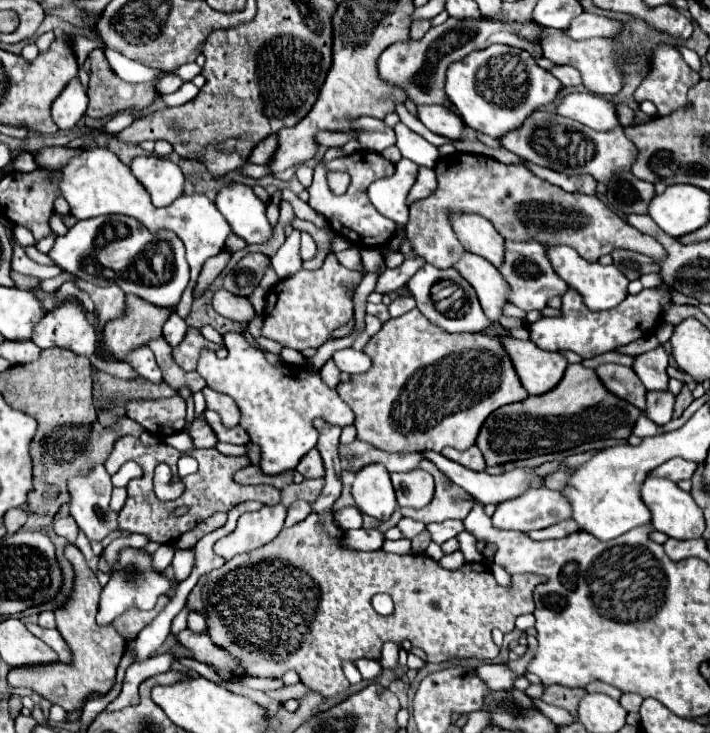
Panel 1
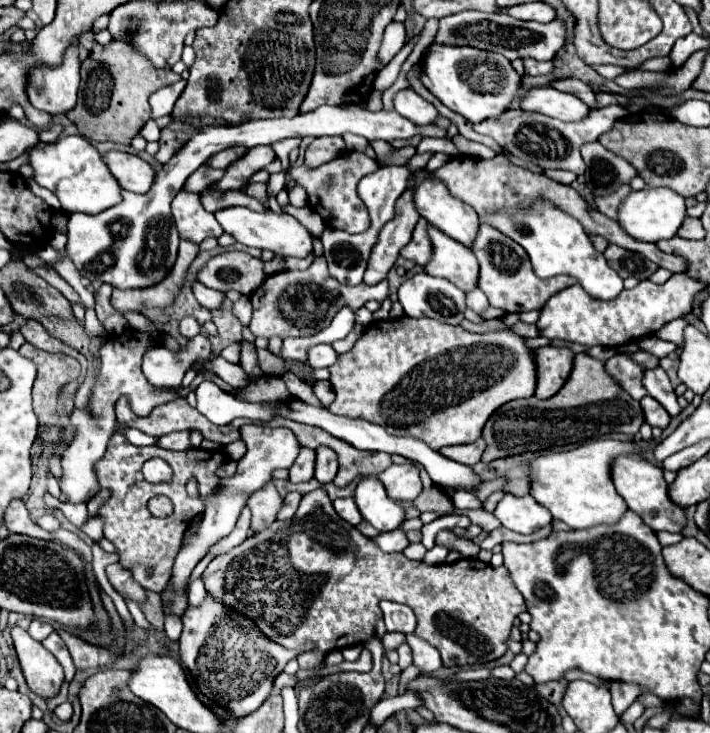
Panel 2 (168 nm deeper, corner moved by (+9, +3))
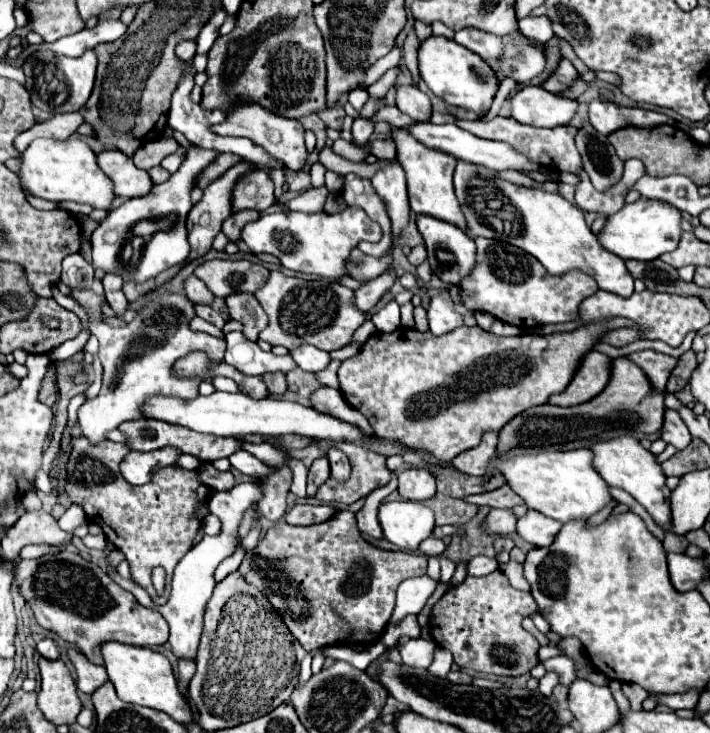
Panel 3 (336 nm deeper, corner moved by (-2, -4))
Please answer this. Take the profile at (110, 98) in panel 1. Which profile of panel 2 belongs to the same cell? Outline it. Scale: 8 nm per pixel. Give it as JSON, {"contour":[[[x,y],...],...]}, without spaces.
{"contour":[[[113,39],[109,47],[93,47],[89,57],[81,63],[79,99],[77,105],[65,115],[79,127],[79,135],[91,141],[131,145],[131,139],[151,117],[149,95],[179,79],[181,75],[171,69],[153,67],[153,63],[149,63],[141,51],[133,51],[129,43],[117,43],[117,39]]]}

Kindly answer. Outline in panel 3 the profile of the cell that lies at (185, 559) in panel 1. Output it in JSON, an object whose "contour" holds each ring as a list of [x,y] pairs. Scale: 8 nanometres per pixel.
{"contour":[[[180,658],[180,660],[178,660],[178,668],[180,668],[180,676],[178,676],[180,690],[182,690],[182,694],[188,698],[188,682],[190,682],[190,678],[194,676],[196,662],[194,662],[192,658]]]}

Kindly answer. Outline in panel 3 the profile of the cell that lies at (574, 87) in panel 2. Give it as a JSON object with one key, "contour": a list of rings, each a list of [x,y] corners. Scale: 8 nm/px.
{"contour":[[[562,58],[562,62],[558,64],[558,68],[556,68],[556,72],[542,84],[548,92],[554,92],[554,94],[558,94],[558,92],[562,92],[562,90],[566,90],[572,82],[576,82],[578,80],[578,72],[576,72],[576,68],[572,66],[572,62],[570,60],[566,60],[566,58]]]}

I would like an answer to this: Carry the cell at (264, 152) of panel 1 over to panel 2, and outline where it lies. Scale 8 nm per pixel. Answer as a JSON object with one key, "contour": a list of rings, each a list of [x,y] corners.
{"contour":[[[229,147],[229,149],[213,155],[213,157],[207,161],[207,165],[213,167],[213,169],[227,169],[233,161],[237,161],[239,157],[243,157],[245,151],[247,151],[247,147]]]}

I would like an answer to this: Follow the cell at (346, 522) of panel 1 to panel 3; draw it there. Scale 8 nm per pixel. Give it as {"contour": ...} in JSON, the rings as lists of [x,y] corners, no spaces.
{"contour":[[[393,472],[390,484],[386,484],[386,486],[382,486],[382,488],[374,490],[374,492],[366,498],[364,506],[356,512],[356,520],[358,520],[358,528],[360,528],[360,532],[364,532],[364,534],[368,534],[368,536],[374,536],[374,538],[382,538],[382,530],[380,530],[380,524],[378,524],[376,512],[378,512],[380,502],[382,502],[392,490],[396,490],[397,487],[397,475]]]}

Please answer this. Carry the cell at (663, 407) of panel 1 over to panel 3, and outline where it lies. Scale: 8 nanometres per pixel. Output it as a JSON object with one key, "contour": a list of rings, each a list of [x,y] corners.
{"contour":[[[666,410],[664,412],[664,426],[662,426],[662,440],[676,446],[678,450],[686,448],[692,440],[688,428],[684,426],[684,422],[680,422],[680,416],[674,410]]]}

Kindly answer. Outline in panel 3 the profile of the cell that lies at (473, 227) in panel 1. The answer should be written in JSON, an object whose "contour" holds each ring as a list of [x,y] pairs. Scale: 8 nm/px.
{"contour":[[[392,128],[392,138],[396,142],[396,150],[398,150],[398,162],[402,164],[404,172],[406,172],[406,180],[408,180],[408,196],[410,196],[410,208],[414,214],[428,214],[434,216],[438,220],[450,222],[454,226],[460,226],[460,230],[468,232],[468,224],[464,220],[464,212],[460,208],[460,202],[454,194],[454,186],[452,186],[452,174],[454,174],[454,166],[456,166],[456,158],[452,158],[450,154],[438,152],[438,150],[428,150],[426,146],[422,146],[420,142],[416,142],[410,134],[404,134],[404,130],[400,128]]]}

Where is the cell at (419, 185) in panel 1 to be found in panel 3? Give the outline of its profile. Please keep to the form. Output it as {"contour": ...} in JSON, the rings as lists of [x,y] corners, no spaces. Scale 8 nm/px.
{"contour":[[[388,270],[380,278],[360,286],[356,290],[356,306],[366,312],[372,310],[376,306],[376,302],[394,286],[394,282],[396,282],[396,270]]]}

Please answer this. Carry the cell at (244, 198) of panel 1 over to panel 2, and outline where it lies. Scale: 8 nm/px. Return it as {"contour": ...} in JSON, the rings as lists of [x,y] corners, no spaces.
{"contour":[[[229,207],[221,209],[215,213],[219,225],[223,227],[225,233],[233,235],[235,241],[247,245],[247,247],[257,247],[257,249],[269,249],[275,255],[281,257],[299,257],[305,259],[307,255],[313,253],[313,235],[291,215],[285,213],[273,213],[271,209],[267,211],[251,211],[247,207]]]}

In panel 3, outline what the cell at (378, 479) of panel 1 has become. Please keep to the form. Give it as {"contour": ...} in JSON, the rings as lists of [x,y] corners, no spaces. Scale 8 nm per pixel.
{"contour":[[[382,502],[378,508],[378,522],[386,540],[400,550],[412,552],[432,534],[434,512],[422,502]]]}

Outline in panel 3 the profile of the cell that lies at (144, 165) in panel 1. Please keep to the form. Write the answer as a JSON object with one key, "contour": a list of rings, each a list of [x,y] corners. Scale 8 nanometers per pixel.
{"contour":[[[106,150],[98,154],[98,166],[108,174],[114,182],[114,192],[124,198],[146,196],[154,182],[150,174],[138,168],[130,156],[122,154],[120,150]]]}

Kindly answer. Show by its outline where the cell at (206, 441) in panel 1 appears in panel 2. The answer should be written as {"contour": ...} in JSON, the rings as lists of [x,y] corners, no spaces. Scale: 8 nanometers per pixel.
{"contour":[[[175,431],[175,433],[163,435],[157,439],[155,445],[171,449],[171,451],[185,451],[185,449],[189,449],[189,433],[187,431]]]}

